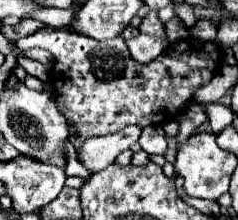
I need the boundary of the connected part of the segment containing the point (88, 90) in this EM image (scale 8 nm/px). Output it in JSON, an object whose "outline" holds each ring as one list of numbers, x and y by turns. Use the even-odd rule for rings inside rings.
{"outline":[[44,27,44,29,40,29,40,33,34,33,34,35,28,35,20,41,16,41,16,45,18,45,18,49,36,45,36,47,52,53,52,57,54,57,54,65,52,65,52,69,54,69,54,77,52,77,54,99,56,99,58,111,66,117,68,131,70,131,68,139,72,141,72,145,76,149,86,141,86,137,116,133,128,125,148,127,148,125,162,125,162,123,176,119,180,109,184,109,190,103,192,93,198,87,202,87,204,83,208,83,220,67,218,45,204,43,198,39,182,39,182,41,172,43,160,57,156,57,156,61,152,61,148,65,132,59,122,37,114,37,108,41,92,41,90,37,80,37,76,33,68,33,66,27,64,29]]}

